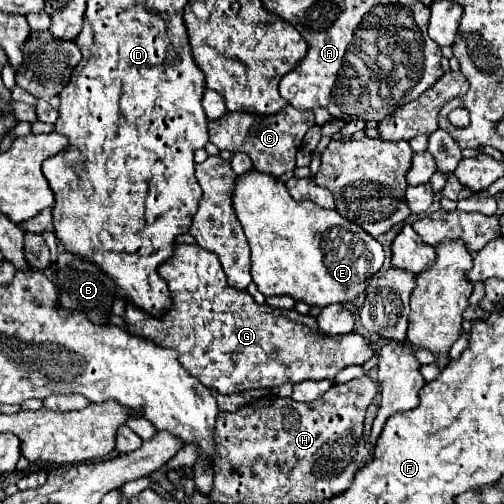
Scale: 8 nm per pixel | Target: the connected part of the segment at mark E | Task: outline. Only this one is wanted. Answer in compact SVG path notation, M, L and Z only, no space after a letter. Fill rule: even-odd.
M250 171L236 181L234 209L244 229L248 245L252 249L252 279L264 297L290 295L296 301L304 301L310 307L326 307L330 303L354 301L368 285L370 277L378 273L384 263L384 249L356 223L344 219L334 209L320 209L312 201L296 203L282 181L258 171Z

